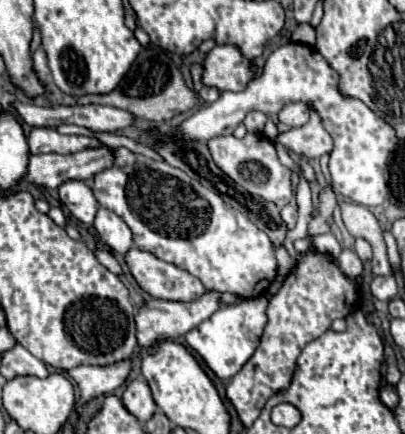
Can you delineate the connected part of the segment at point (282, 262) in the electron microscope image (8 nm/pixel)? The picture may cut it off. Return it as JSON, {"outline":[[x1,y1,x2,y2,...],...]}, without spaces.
{"outline":[[284,245,275,248,275,257,278,264,278,274,286,274,286,272,290,272,290,270,296,266,296,264,294,264,294,260,292,260,289,255,285,255]]}

